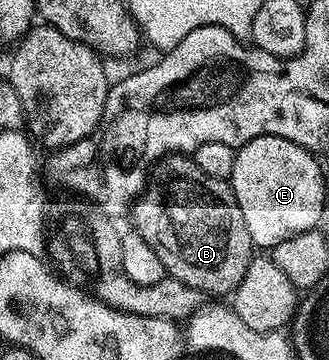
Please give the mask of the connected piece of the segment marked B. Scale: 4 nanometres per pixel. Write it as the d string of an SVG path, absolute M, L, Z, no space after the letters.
M168 155L154 166L153 172L149 177L149 184L130 210L130 217L132 223L135 224L132 225L134 232L146 237L147 242L154 247L156 255L165 258L166 272L174 280L185 283L189 287L201 291L204 295L211 295L211 293L227 293L227 295L231 295L234 294L236 287L241 283L241 279L245 277L245 271L249 267L253 256L253 246L251 244L251 236L249 235L249 227L245 227L245 215L241 215L241 207L237 203L235 193L231 189L231 182L227 179L223 180L207 175L190 156Z

